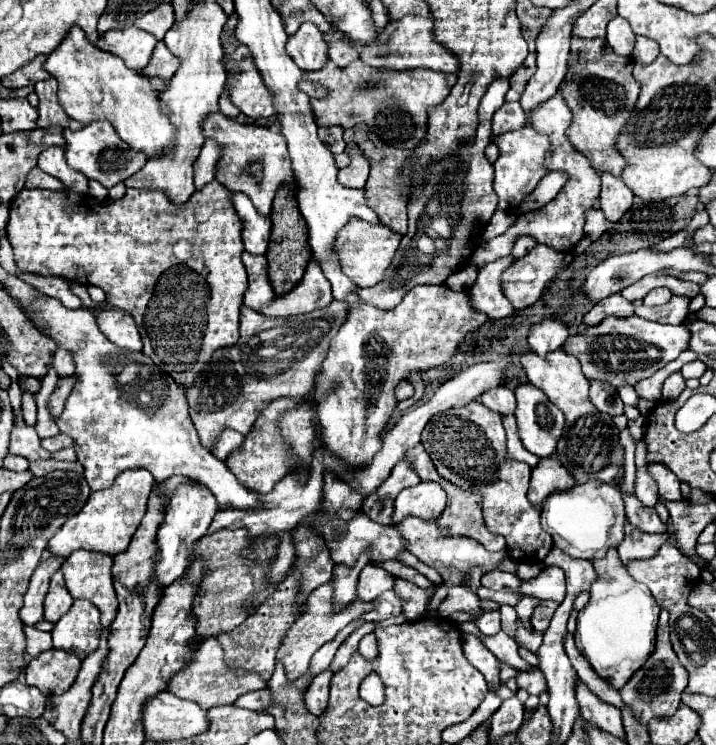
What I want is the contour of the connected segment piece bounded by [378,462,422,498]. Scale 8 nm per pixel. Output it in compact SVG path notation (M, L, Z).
M398 462L398 464L392 468L390 476L378 486L378 494L380 494L380 498L384 498L384 496L396 498L396 494L400 494L404 488L416 486L416 484L420 484L420 482L422 482L422 480L416 476L416 472L414 472L406 462Z

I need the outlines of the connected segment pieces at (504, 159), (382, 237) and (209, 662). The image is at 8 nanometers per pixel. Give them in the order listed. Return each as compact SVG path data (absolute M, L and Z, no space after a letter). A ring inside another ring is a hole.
M532 126L520 128L508 134L500 134L494 138L496 146L500 148L500 158L494 162L494 192L498 194L498 208L514 208L520 204L542 180L542 176L548 172L544 170L544 154L550 146L548 138L538 134Z
M352 218L336 236L334 242L334 250L340 258L340 268L342 272L356 282L356 286L360 288L368 288L374 286L374 282L380 282L380 278L384 276L384 270L388 270L390 262L392 262L392 254L396 252L396 246L400 244L400 234L388 230L388 226L384 224L370 224L366 220L360 218Z
M208 638L208 640L200 642L200 646L196 648L194 658L190 658L186 662L186 666L176 672L176 676L172 676L172 680L168 682L166 690L172 692L178 698L196 702L204 710L210 710L214 706L234 704L238 696L242 696L246 692L252 692L252 690L260 690L260 688L266 688L266 682L258 674L246 674L246 672L234 674L232 670L228 670L226 662L222 658L220 642L216 638Z

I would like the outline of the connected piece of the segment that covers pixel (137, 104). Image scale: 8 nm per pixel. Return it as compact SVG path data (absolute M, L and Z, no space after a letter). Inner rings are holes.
M72 26L58 48L46 58L44 70L58 80L58 102L64 112L70 114L70 118L82 124L108 120L120 138L132 146L132 150L144 152L146 156L156 156L170 150L176 128L160 112L160 100L150 88L150 82L144 76L128 70L126 64L114 54L98 50L94 44L90 44L78 26Z

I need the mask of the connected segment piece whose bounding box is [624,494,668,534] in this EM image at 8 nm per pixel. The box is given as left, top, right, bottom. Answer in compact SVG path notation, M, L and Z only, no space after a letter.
M624 494L624 506L626 506L626 516L632 526L644 532L656 532L656 534L668 532L668 524L660 520L656 508L642 506L642 502L634 494Z

